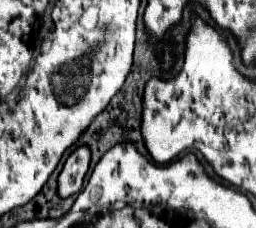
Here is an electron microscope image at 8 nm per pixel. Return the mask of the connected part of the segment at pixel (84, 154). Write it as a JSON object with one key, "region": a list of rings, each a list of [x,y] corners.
{"region":[[[80,145],[70,153],[70,157],[64,163],[64,169],[58,177],[58,195],[60,197],[70,197],[82,189],[84,175],[90,165],[90,147]]]}

